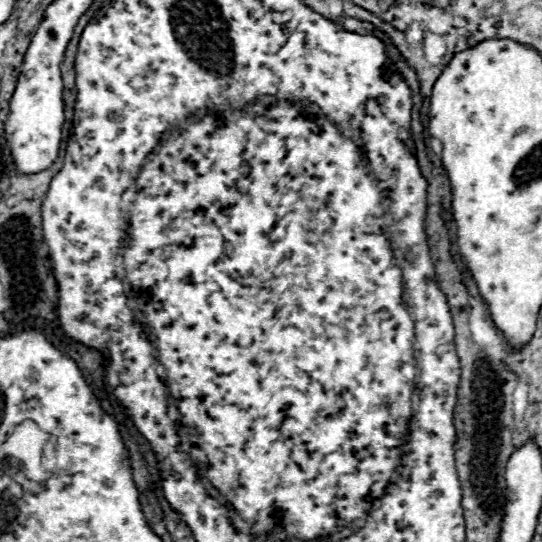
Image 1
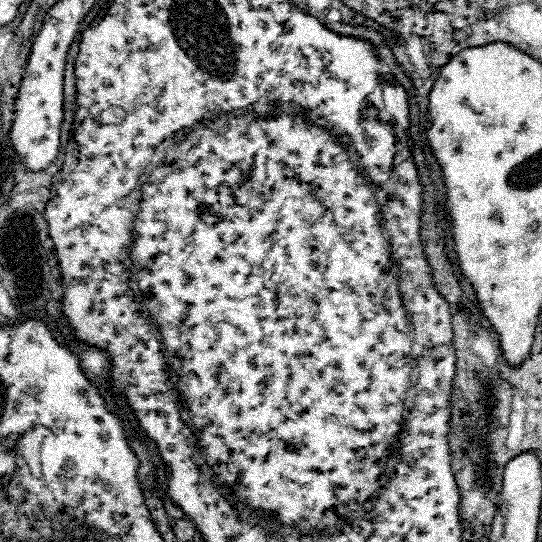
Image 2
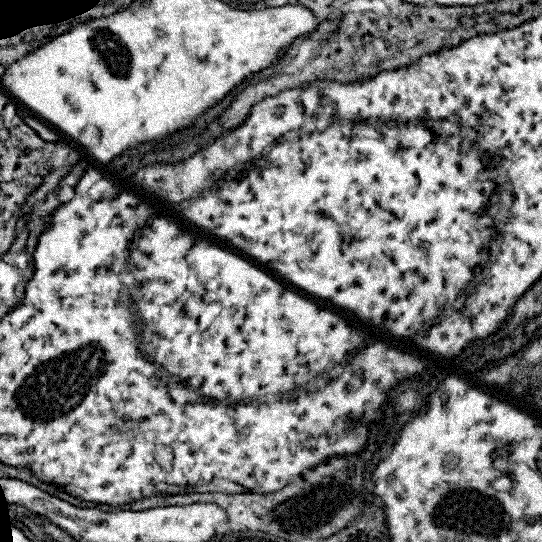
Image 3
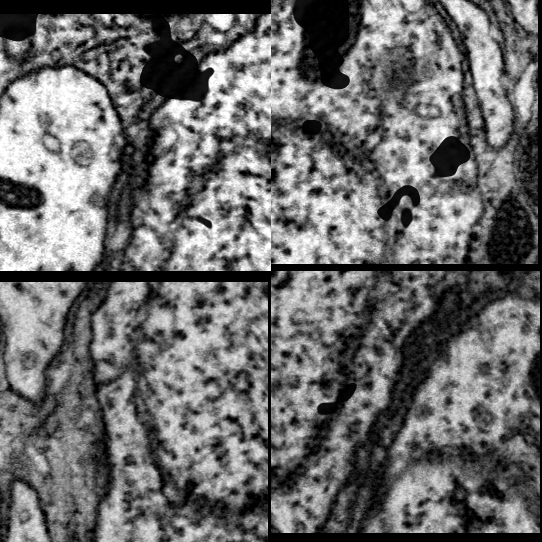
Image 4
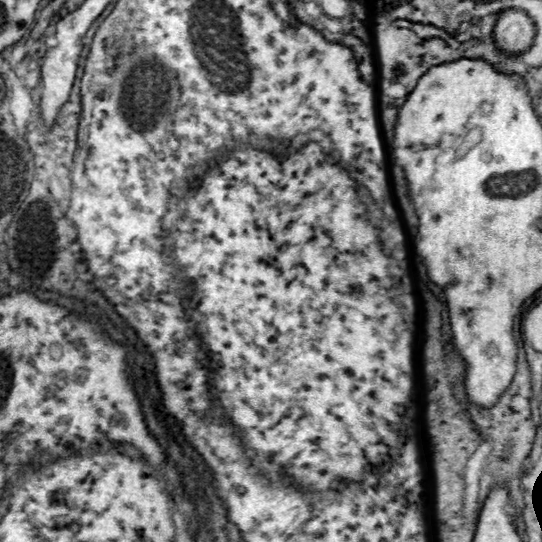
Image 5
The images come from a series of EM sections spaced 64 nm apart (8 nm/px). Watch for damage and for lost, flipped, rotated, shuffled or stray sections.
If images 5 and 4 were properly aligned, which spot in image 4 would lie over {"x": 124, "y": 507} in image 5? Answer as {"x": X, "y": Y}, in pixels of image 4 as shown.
{"x": 421, "y": 497}

